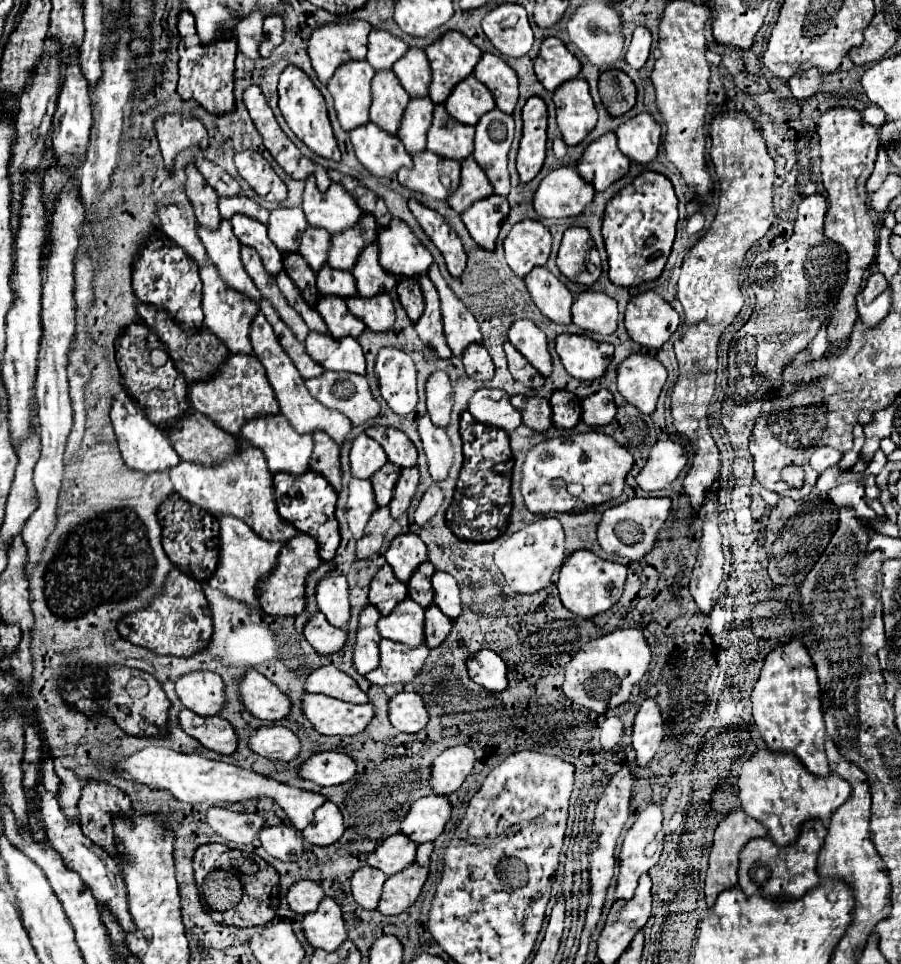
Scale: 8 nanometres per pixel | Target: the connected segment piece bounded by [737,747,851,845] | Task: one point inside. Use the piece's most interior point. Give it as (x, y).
(775, 788)

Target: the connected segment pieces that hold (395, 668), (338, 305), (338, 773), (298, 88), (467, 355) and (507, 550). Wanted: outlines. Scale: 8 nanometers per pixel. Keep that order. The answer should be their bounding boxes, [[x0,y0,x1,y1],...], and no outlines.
[[365,639,429,685],[317,295,365,339],[297,751,357,787],[279,65,341,161],[463,343,495,381],[495,517,565,593]]

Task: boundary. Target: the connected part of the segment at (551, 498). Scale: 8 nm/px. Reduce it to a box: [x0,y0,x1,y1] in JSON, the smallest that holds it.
[521,433,633,513]

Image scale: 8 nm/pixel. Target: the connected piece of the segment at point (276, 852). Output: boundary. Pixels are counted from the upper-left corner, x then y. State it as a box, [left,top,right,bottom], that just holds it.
[259,827,303,861]

